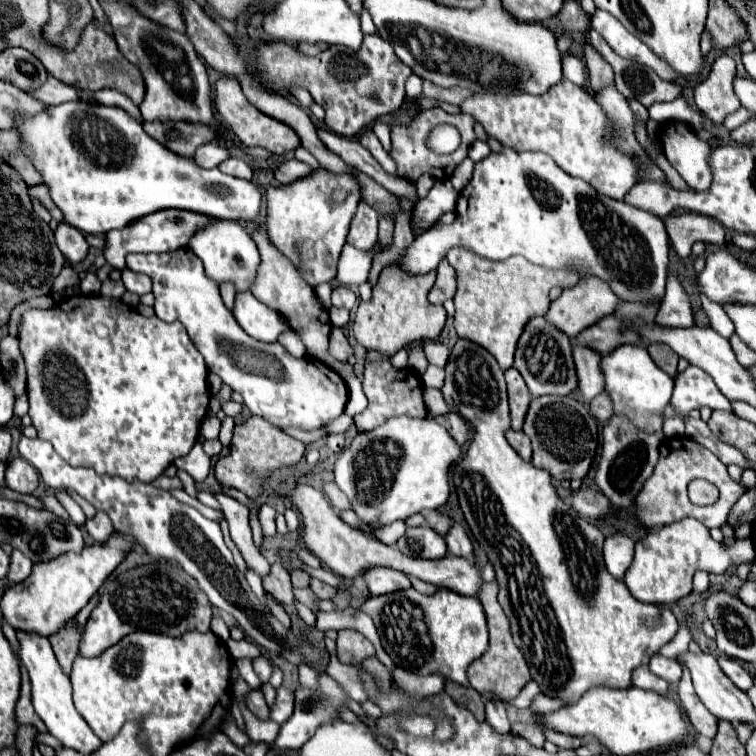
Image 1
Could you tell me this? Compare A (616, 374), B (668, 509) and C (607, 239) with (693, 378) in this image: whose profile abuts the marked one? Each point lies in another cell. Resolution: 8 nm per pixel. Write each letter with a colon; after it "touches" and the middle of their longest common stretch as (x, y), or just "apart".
A: touches (672, 390)
B: touches (673, 437)
C: apart

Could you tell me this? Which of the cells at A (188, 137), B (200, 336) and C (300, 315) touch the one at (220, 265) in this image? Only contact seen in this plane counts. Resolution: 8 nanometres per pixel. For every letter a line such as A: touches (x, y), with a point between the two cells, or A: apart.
A: apart
B: touches (202, 266)
C: touches (259, 258)

